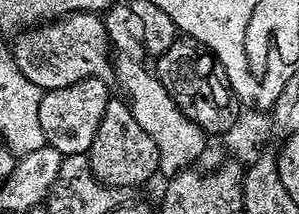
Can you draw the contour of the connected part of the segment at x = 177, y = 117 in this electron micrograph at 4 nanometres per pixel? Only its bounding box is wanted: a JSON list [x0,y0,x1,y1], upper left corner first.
[112,54,208,176]

